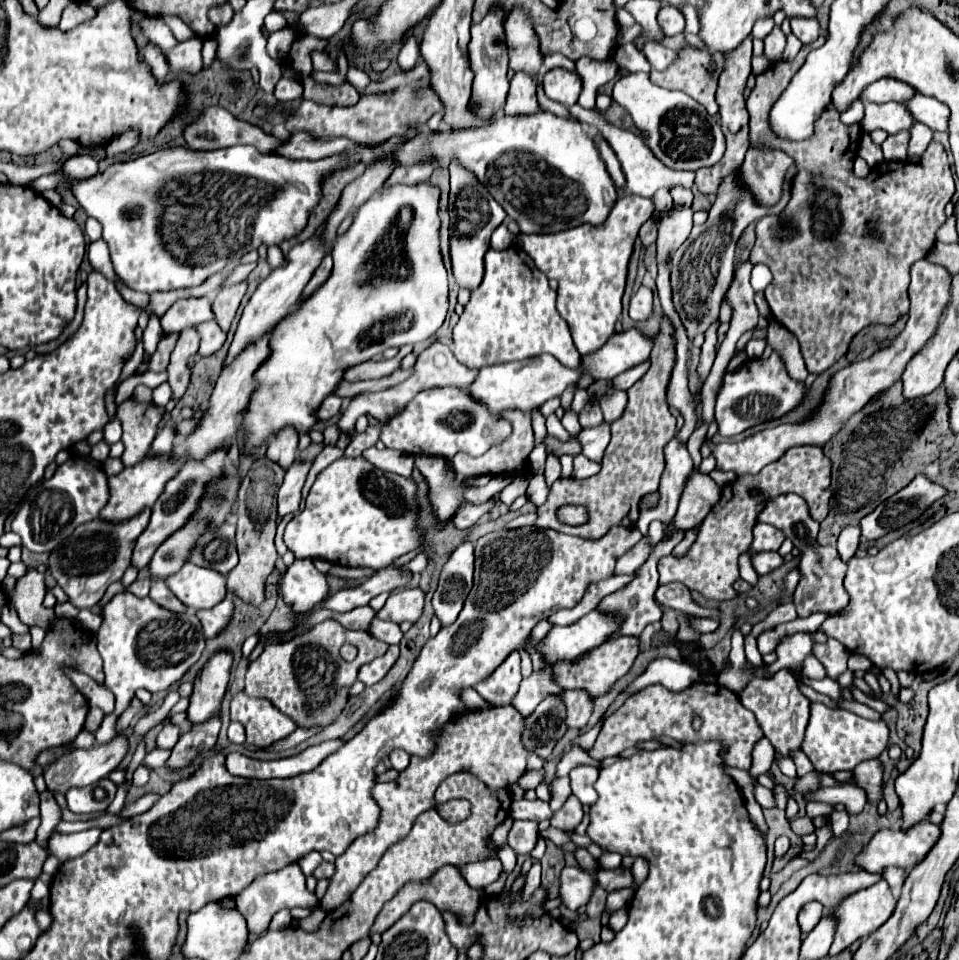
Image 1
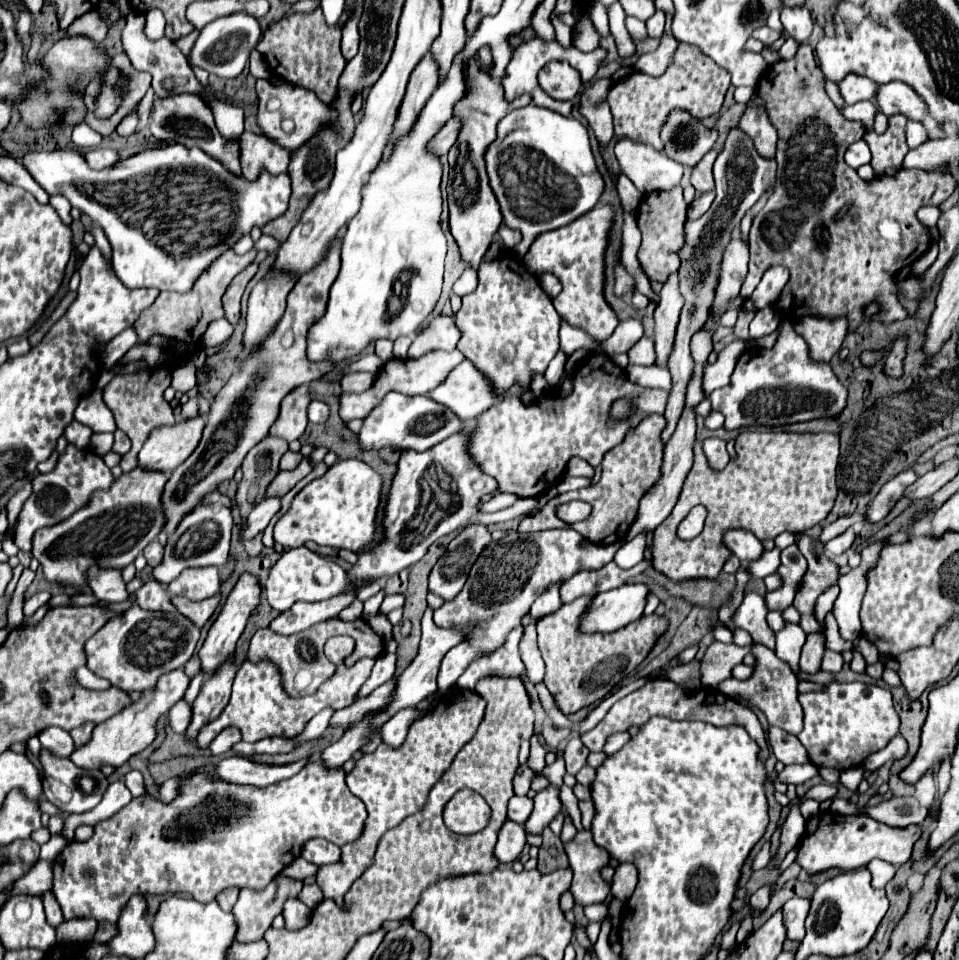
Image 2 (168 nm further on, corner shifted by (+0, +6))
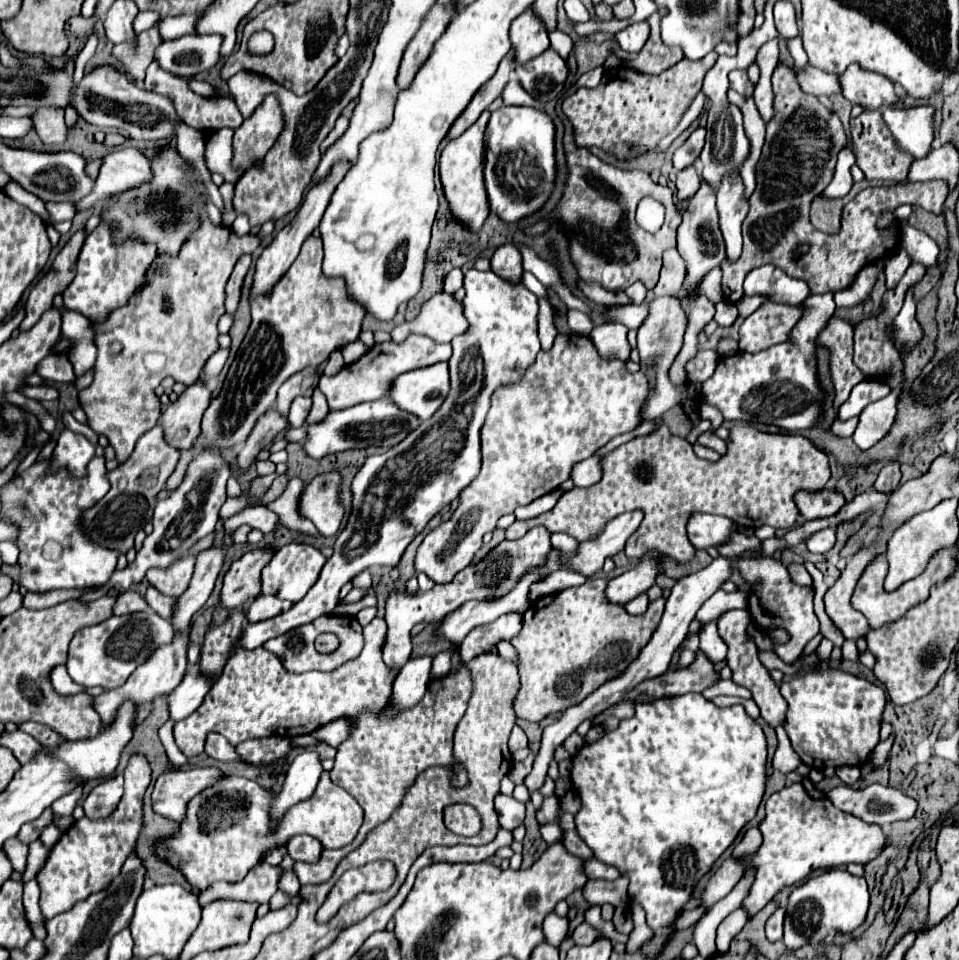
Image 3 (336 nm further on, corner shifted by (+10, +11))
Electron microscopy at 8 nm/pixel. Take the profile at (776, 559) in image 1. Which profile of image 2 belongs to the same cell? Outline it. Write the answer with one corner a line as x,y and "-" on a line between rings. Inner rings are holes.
730,530
724,534
724,544
732,550
734,556
740,558
740,562
744,560
756,560
756,556
760,556
760,552
764,552
762,542
746,530

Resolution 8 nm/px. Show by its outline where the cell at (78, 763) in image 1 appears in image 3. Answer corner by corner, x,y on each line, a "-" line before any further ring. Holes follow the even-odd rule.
174,633
174,643
168,643
166,647
158,647
158,651
154,651
154,655
150,655
150,659
146,659
146,663
142,663
142,667
138,667
134,671
134,675
130,675
130,679
122,687
106,691
106,693
94,697
92,699
92,707
96,711
100,711
102,725
112,723
118,705
122,701
126,701
126,699
132,699
136,705
142,705
142,703
154,701
162,693
174,691
178,687
178,683
182,681
184,673
186,673
186,663
188,663
184,659
186,657
186,649
188,649
188,635
186,633

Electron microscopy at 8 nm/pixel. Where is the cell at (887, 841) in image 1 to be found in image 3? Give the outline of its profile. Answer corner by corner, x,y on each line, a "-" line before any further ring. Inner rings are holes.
796,783
774,793
766,801
766,819
760,823
762,845
758,851
738,859
744,869
754,867
754,881
742,909
752,919
768,901
784,887
796,885
816,869
834,869
848,863
868,863
886,845
886,835
878,825
862,823
862,819
840,811
828,797
812,799
806,789

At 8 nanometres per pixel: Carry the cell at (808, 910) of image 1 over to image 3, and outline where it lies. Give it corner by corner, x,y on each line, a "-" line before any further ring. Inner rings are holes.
776,909
770,919
766,921
766,939
768,941
780,941
782,939
782,923
784,923
784,909

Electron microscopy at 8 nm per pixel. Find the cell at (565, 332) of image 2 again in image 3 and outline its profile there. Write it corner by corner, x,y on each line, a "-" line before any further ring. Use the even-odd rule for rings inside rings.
524,273
524,285
536,295
536,297
546,297
548,299
548,293
546,293
546,287
532,275
532,273

